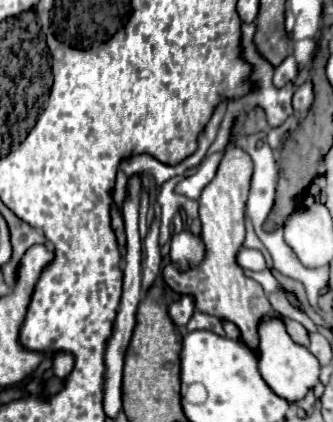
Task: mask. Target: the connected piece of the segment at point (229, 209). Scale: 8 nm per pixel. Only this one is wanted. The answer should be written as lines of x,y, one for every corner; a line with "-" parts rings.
236,140
224,150
224,158
220,162
220,168
214,176
214,180
202,190
200,196
200,220
202,220
202,240
206,244
206,260
196,268
188,272
178,272
174,266
164,266
162,276
164,282
178,294
190,294
194,298
196,310
202,314
216,316
220,320
228,320
238,326
240,340
252,348
258,354
258,326
264,316
280,318
286,326
286,332
296,344
306,344
306,328
298,324
296,320
280,316
276,310
272,310
262,286
248,278
244,270
236,262
236,254
242,248
244,242
244,208
248,200
250,190
250,178
252,178
252,160
250,156
236,144

